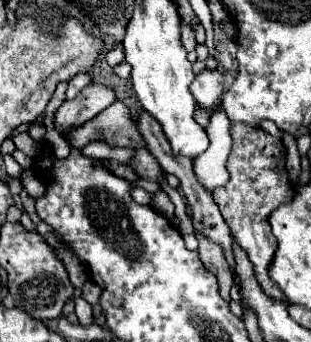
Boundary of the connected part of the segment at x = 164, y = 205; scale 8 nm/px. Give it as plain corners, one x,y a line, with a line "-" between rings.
164,190
158,192
158,194
154,194
152,208
156,208
166,218
174,218
174,204
172,204
172,200
168,198
168,194

